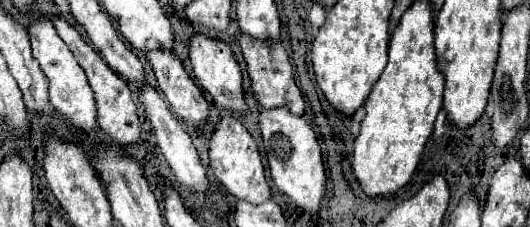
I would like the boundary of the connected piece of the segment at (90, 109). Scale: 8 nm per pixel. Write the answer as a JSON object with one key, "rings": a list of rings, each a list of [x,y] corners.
{"rings":[[[45,18],[35,20],[29,26],[27,32],[29,32],[29,42],[31,42],[33,58],[39,62],[41,72],[45,74],[45,78],[49,82],[49,102],[71,124],[75,124],[83,132],[91,134],[93,128],[97,126],[97,108],[95,108],[95,100],[93,100],[93,90],[91,90],[91,86],[87,82],[87,76],[85,76],[83,68],[77,64],[75,56],[71,54],[67,44],[59,38],[59,34],[55,32],[55,28],[53,28],[53,24],[49,20],[45,20]]]}

